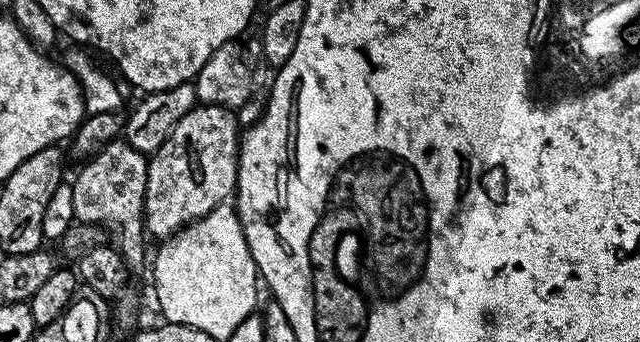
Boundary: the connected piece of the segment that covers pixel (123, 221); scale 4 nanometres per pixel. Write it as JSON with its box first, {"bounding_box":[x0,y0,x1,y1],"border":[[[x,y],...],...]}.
{"bounding_box":[70,140,148,268],"border":[[[116,140],[105,144],[101,152],[86,159],[79,170],[79,175],[70,183],[73,188],[73,212],[75,222],[85,222],[89,226],[102,226],[107,231],[110,245],[121,255],[128,267],[134,268],[143,262],[143,238],[145,223],[143,221],[143,201],[147,183],[148,155],[137,152],[127,141]]]}

